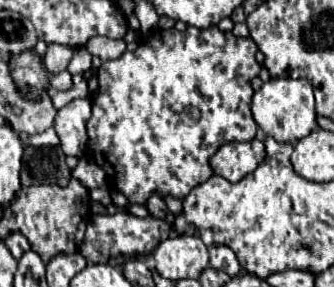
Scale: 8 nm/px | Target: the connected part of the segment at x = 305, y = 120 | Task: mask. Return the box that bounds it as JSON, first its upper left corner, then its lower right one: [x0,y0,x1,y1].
[251,78,317,142]

